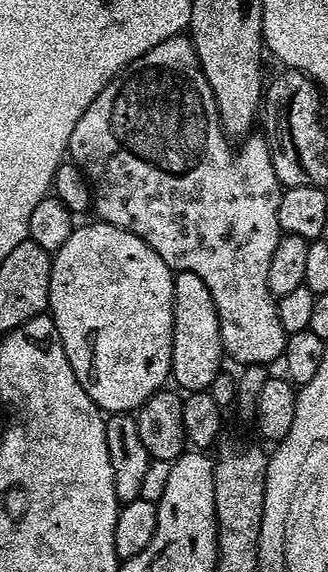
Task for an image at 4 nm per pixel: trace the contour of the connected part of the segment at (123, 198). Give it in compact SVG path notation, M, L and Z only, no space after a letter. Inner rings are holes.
M178 36L163 40L163 44L155 44L151 52L139 56L132 64L126 66L120 74L109 81L107 88L91 100L87 112L79 116L79 124L75 124L75 132L71 132L69 141L68 157L74 166L84 172L89 180L89 189L93 192L92 213L100 221L129 230L135 236L139 236L146 242L155 253L167 263L170 270L180 272L190 270L207 284L207 292L211 292L211 300L215 300L215 308L219 316L219 328L221 329L221 348L226 355L229 354L235 361L241 362L242 367L264 366L273 364L285 353L285 339L287 337L283 324L279 324L277 315L277 299L267 288L267 268L271 268L271 256L275 256L275 248L282 236L279 224L279 200L281 199L282 184L275 176L273 161L269 155L269 144L264 137L249 136L240 143L241 155L236 158L230 139L221 127L221 118L217 115L217 105L213 99L211 88L203 76L200 66L197 64L197 53L193 51L193 43L188 37Z

